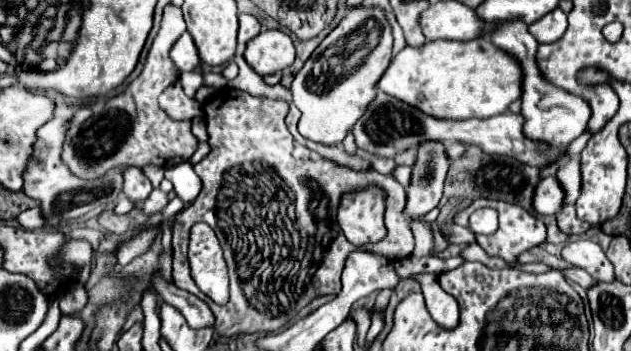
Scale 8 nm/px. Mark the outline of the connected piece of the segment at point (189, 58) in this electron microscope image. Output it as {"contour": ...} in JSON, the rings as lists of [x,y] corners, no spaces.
{"contour":[[[189,32],[181,34],[181,38],[173,44],[173,48],[171,48],[171,60],[173,60],[173,64],[177,66],[179,72],[191,72],[201,62]]]}

